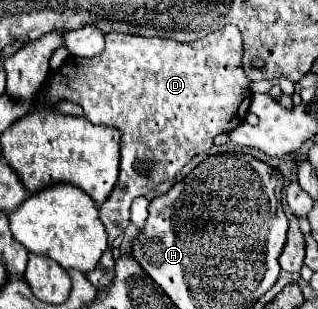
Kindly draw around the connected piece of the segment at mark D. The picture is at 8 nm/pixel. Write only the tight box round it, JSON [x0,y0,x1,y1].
[40,26,250,290]

